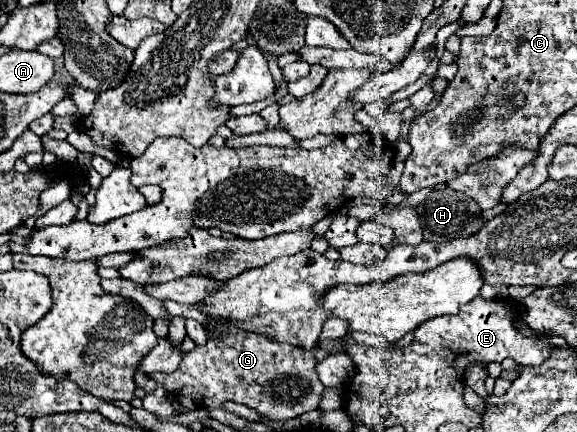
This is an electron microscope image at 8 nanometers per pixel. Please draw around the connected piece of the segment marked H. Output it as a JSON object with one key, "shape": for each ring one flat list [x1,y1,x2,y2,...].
{"shape":[[438,187,416,207,416,211,420,215,420,225,424,229,424,241,432,241,432,243,444,243,450,239,470,237,484,225,482,215,480,215,482,209,470,197,466,197,464,193,452,191,450,187]]}

